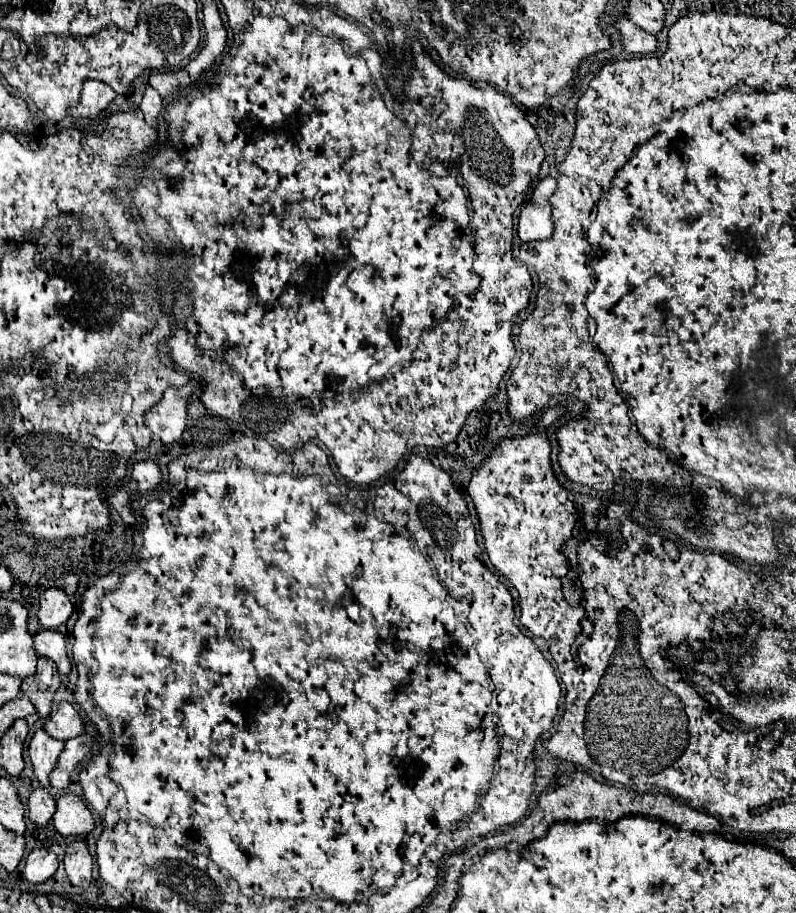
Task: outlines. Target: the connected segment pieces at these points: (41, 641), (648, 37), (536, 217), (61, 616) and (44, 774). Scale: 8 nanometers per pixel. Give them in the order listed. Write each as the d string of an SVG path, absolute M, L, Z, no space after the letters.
M40 630L38 634L34 634L34 646L32 648L38 656L52 660L62 676L70 672L70 660L66 656L66 640L60 632Z
M618 18L614 22L622 36L622 46L630 54L652 54L656 50L656 36L644 32L636 24L628 22L626 18Z
M552 176L542 178L528 204L520 212L520 222L518 222L518 236L522 242L534 242L534 240L548 240L554 232L554 222L552 222L552 208L548 204L548 198L556 190L556 180Z
M48 588L40 594L40 600L38 600L40 608L38 608L38 622L44 626L44 628L58 628L62 624L68 622L74 606L72 602L68 600L68 596L58 590L58 588Z
M42 728L36 730L34 736L32 736L32 742L28 746L28 756L32 760L34 774L44 788L50 788L48 772L56 766L56 760L60 756L62 748L64 748L64 742L48 736Z

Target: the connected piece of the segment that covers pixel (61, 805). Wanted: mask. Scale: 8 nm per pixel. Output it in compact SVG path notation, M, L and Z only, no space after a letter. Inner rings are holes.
M62 794L56 800L56 812L54 812L54 828L62 836L70 834L86 834L94 830L94 818L84 800L76 794Z

